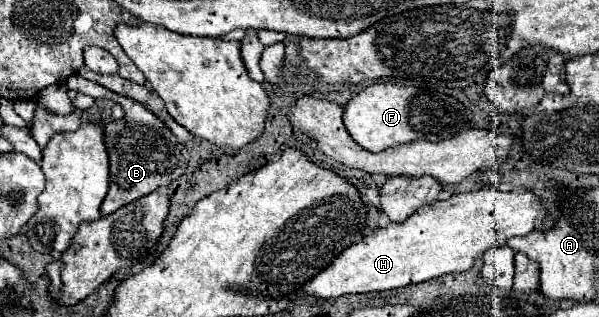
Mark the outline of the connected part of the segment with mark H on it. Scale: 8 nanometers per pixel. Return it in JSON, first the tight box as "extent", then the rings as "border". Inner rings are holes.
{"extent":[300,188,546,300],"border":[[[482,188],[478,192],[468,194],[452,194],[446,200],[436,200],[428,206],[418,208],[412,216],[408,216],[404,222],[388,224],[386,228],[376,228],[374,234],[364,236],[360,242],[350,244],[350,248],[344,248],[334,262],[318,272],[312,280],[308,280],[304,286],[300,286],[300,292],[306,296],[316,296],[322,300],[338,298],[344,294],[366,294],[366,292],[384,292],[394,288],[404,288],[410,284],[426,282],[450,272],[466,272],[472,268],[474,260],[482,256],[486,248],[506,244],[514,236],[526,236],[530,234],[542,220],[546,212],[538,198],[534,198],[532,192],[502,192],[492,188]]]}

